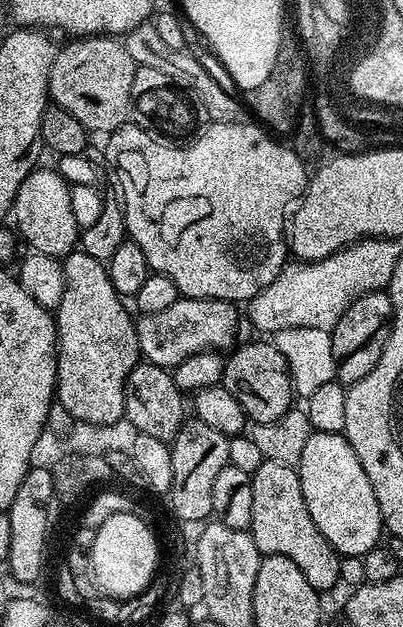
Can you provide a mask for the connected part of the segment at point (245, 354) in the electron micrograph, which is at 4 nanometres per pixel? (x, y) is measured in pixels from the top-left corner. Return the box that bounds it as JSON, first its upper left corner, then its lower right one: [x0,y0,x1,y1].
[220,341,296,423]

